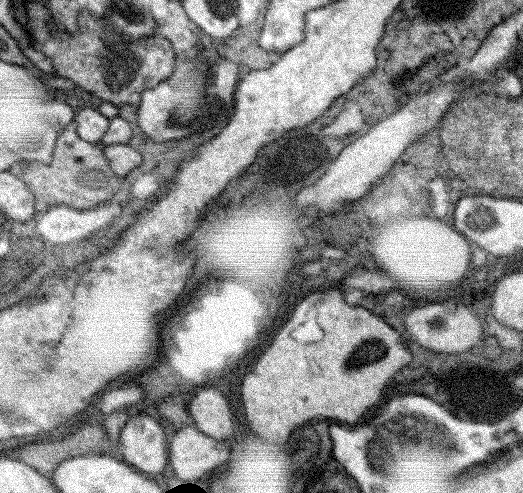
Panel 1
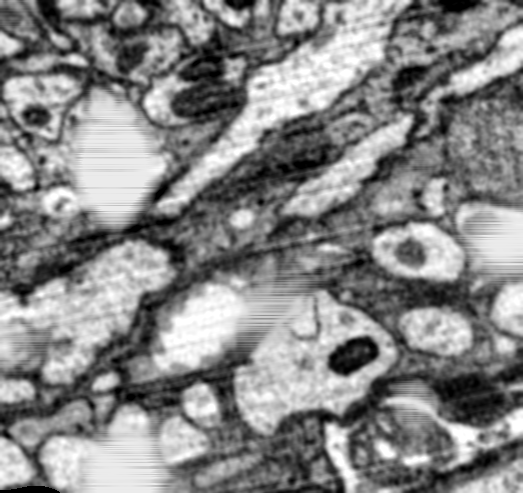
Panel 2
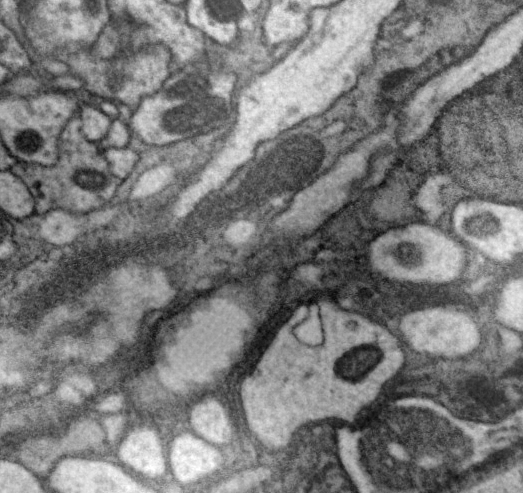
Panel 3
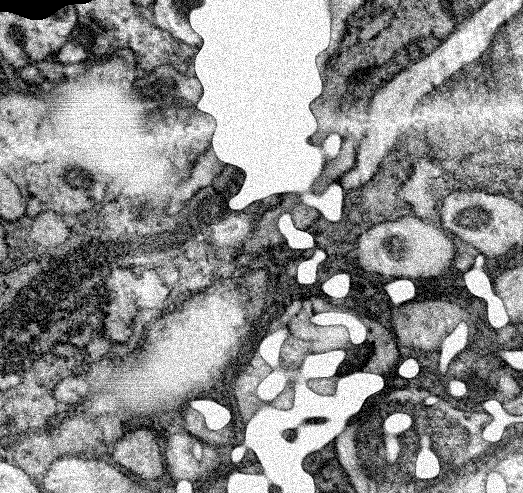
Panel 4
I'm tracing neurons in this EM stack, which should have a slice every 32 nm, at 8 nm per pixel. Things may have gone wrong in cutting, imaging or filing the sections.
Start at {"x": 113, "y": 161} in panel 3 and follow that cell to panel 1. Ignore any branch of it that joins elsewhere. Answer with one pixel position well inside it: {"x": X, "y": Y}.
{"x": 122, "y": 159}

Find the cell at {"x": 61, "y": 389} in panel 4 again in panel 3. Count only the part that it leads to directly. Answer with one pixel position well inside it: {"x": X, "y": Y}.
{"x": 108, "y": 317}

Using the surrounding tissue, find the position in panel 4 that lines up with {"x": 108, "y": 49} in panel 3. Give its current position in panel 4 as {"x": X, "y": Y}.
{"x": 76, "y": 51}

